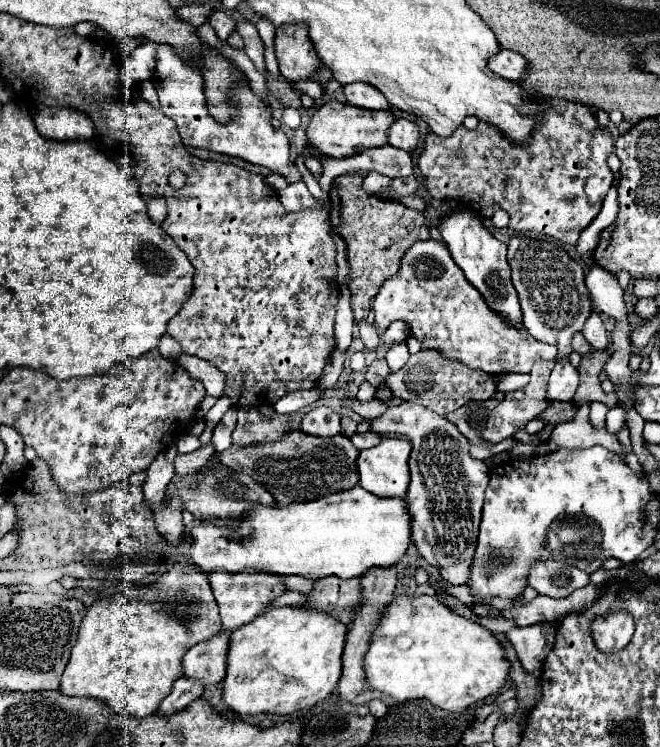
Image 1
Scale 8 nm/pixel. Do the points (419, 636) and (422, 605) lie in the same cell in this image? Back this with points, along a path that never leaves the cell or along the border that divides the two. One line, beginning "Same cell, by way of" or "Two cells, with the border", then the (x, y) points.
Same cell, by way of (424, 621)

